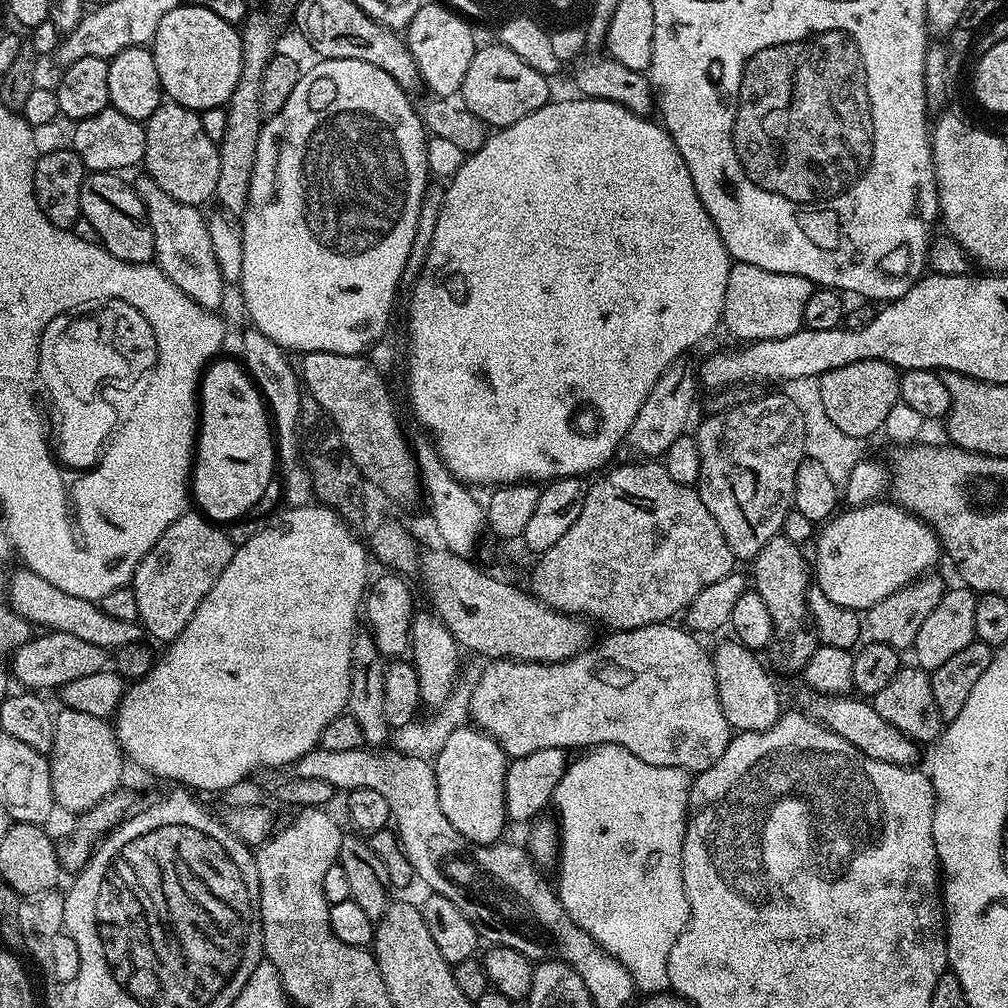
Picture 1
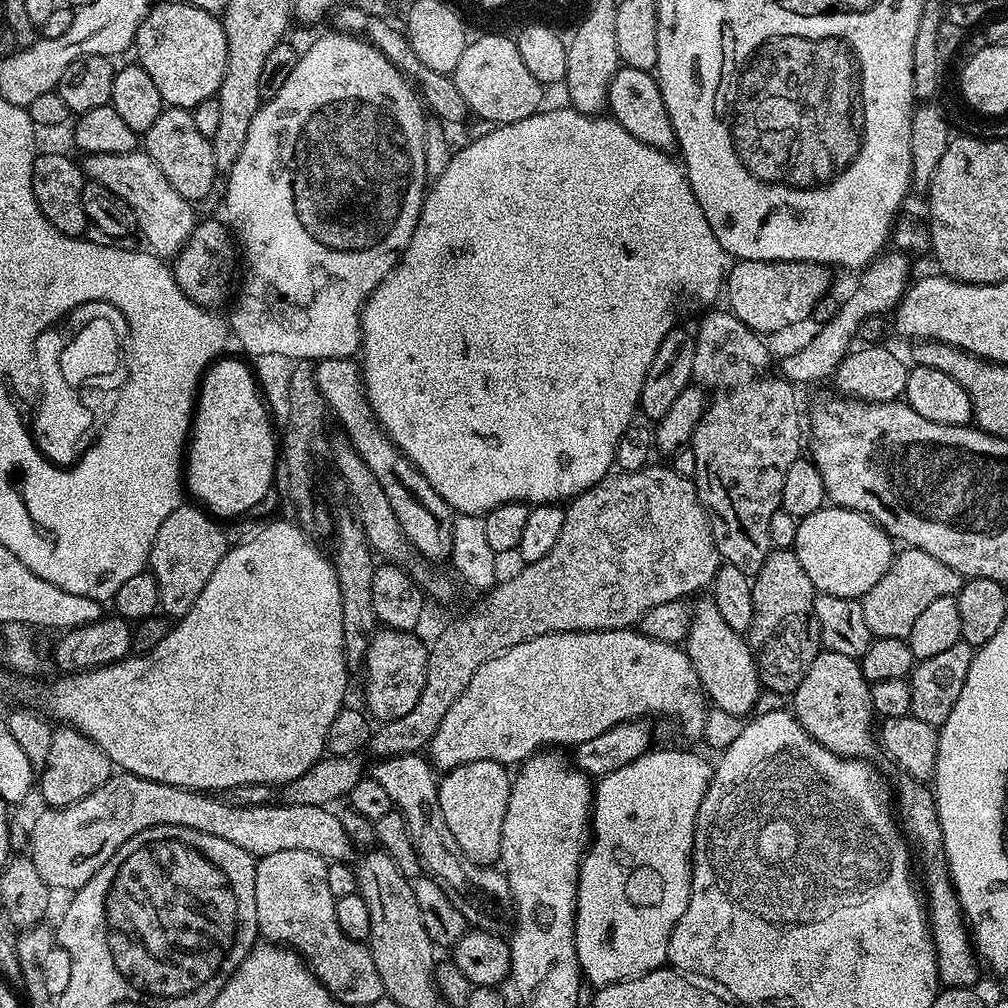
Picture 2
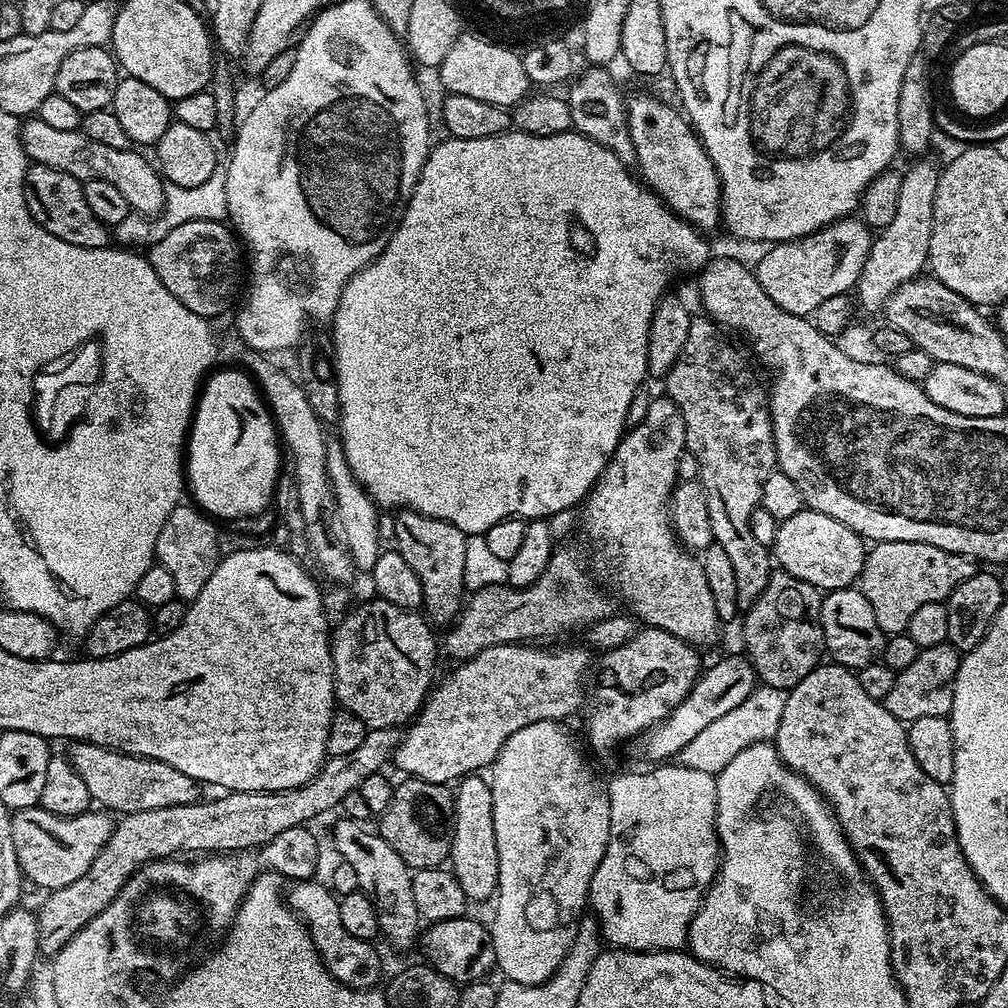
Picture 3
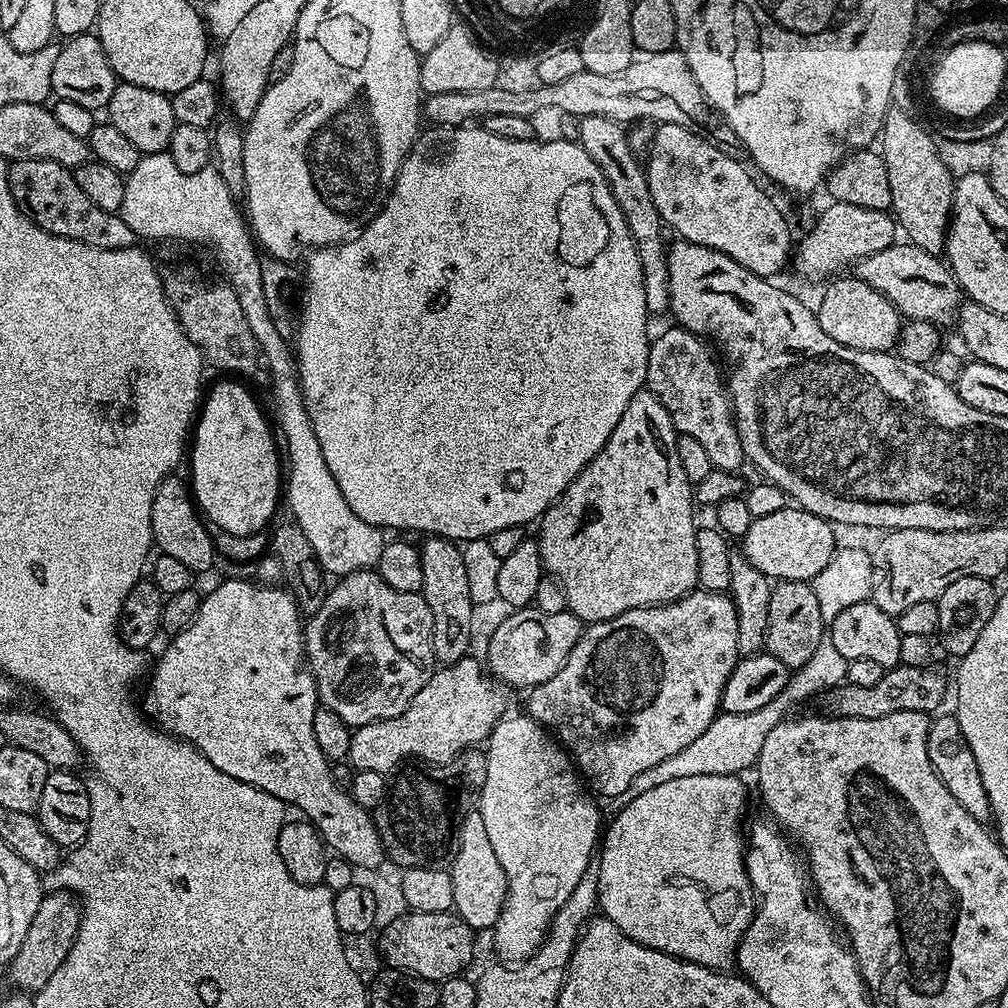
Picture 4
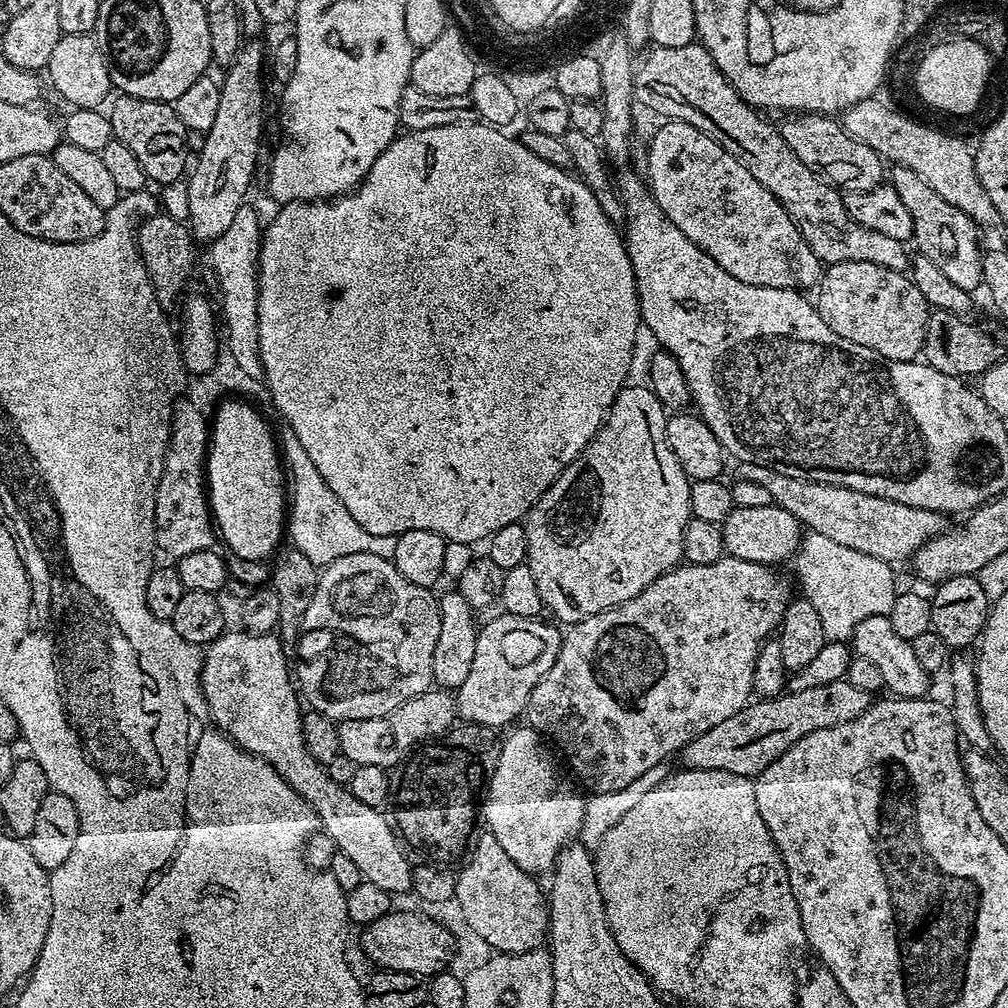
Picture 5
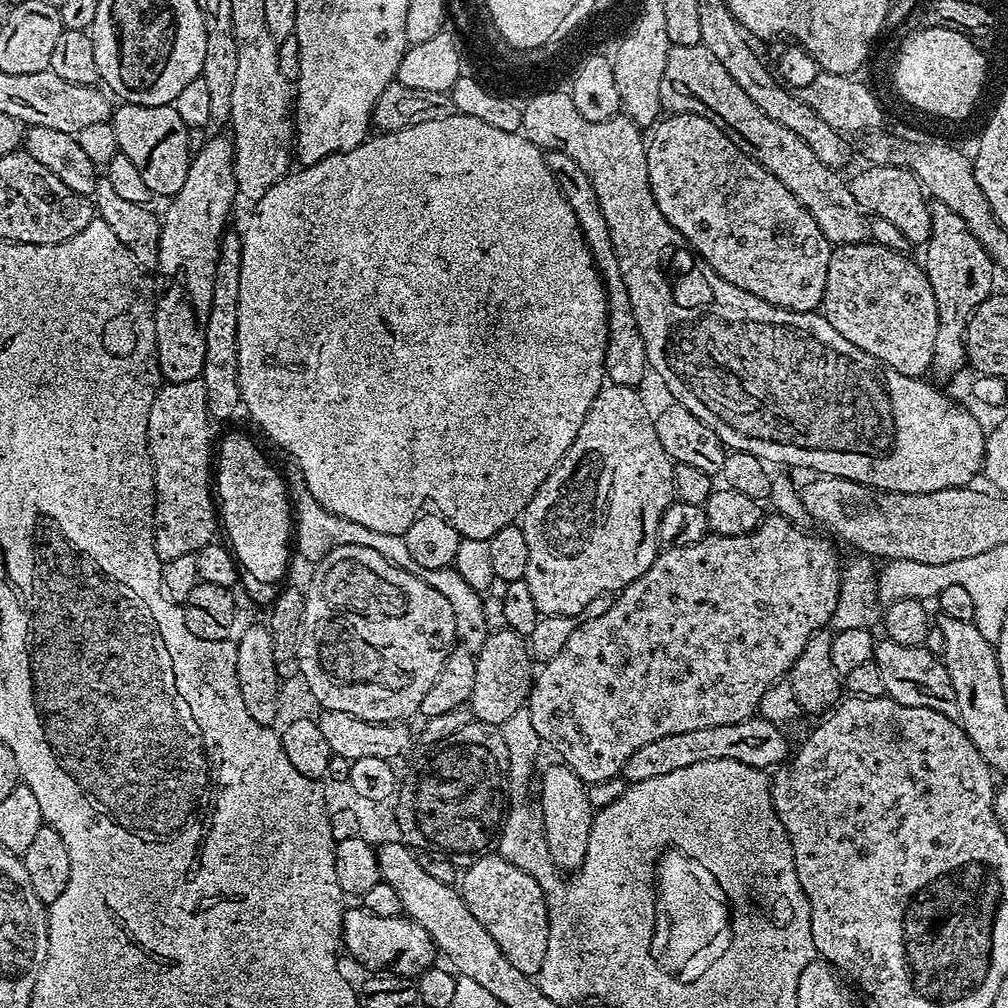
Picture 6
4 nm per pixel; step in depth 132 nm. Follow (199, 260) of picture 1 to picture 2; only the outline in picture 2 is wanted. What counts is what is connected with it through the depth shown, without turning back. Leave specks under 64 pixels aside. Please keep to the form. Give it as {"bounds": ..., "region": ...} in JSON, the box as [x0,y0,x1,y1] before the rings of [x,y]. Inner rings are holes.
{"bounds":[82,150,198,258],"region":[[[137,150],[126,154],[94,154],[85,155],[82,160],[82,171],[93,184],[106,186],[106,190],[114,190],[122,202],[130,206],[136,219],[136,228],[149,249],[161,258],[174,258],[184,248],[190,234],[196,229],[198,215],[193,201],[182,198],[166,174],[158,170],[158,162],[150,158],[147,152]]]}

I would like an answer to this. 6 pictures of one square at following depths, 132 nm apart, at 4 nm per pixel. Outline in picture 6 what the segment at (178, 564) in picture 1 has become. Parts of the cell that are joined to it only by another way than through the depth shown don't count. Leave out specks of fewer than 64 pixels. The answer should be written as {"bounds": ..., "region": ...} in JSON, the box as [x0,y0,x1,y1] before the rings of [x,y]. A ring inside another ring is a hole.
{"bounds":[148,378,218,561],"region":[[[200,378],[190,382],[165,383],[156,392],[148,419],[148,453],[156,483],[156,505],[152,511],[154,550],[160,561],[179,558],[181,554],[195,556],[202,546],[213,543],[218,532],[218,504],[214,499],[214,421],[207,412],[206,388]]]}

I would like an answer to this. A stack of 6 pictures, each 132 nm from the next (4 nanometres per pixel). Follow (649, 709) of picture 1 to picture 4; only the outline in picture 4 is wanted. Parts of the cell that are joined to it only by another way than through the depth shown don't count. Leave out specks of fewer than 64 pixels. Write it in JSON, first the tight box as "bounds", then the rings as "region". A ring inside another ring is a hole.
{"bounds":[347,659,505,774],"region":[[[472,659],[445,664],[433,672],[402,714],[359,725],[350,738],[347,763],[353,764],[356,770],[388,774],[413,758],[430,764],[445,764],[470,747],[483,745],[492,727],[505,715],[505,689],[489,675],[481,661],[479,664]]]}

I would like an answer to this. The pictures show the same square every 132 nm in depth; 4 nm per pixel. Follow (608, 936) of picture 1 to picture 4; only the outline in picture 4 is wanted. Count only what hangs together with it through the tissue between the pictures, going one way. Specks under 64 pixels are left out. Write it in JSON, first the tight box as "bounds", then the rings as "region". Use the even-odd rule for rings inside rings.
{"bounds":[598,774,758,970],"region":[[[702,774],[701,776],[691,776],[690,778],[674,778],[674,782],[662,782],[662,786],[654,786],[654,790],[646,790],[646,794],[638,794],[638,798],[634,798],[628,804],[623,805],[619,810],[620,813],[612,820],[612,825],[607,825],[606,831],[602,836],[602,847],[598,852],[598,859],[600,861],[600,898],[598,901],[598,908],[603,915],[608,917],[610,922],[614,922],[614,926],[618,926],[618,930],[622,930],[622,934],[626,934],[634,942],[638,942],[647,948],[653,948],[659,952],[665,952],[671,956],[676,956],[679,960],[688,960],[692,964],[701,964],[703,968],[714,968],[717,970],[724,970],[729,967],[736,959],[736,948],[740,944],[740,940],[744,937],[745,930],[750,926],[752,917],[755,916],[758,907],[758,897],[752,887],[752,882],[748,877],[748,869],[744,866],[744,857],[746,855],[746,840],[742,835],[740,836],[740,815],[744,812],[744,784],[739,775],[734,776],[719,776],[718,774]]]}

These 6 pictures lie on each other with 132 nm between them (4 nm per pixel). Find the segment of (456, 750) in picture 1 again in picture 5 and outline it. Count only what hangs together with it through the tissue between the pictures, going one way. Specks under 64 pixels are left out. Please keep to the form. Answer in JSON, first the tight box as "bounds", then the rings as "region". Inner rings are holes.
{"bounds":[454,834,550,954],"region":[[[491,834],[475,841],[470,852],[470,859],[459,869],[456,878],[456,895],[454,904],[460,907],[460,916],[468,923],[468,928],[480,940],[500,954],[526,954],[535,948],[544,948],[550,936],[548,926],[548,901],[545,889],[536,885],[537,877],[531,872],[522,870],[502,846],[498,846],[498,838]]]}

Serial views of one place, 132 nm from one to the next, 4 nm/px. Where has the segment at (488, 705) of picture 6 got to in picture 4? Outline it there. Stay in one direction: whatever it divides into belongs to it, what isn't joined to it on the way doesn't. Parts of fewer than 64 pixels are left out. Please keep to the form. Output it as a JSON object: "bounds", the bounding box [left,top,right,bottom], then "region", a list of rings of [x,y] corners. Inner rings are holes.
{"bounds":[487,606,582,690],"region":[[[529,606],[509,611],[509,616],[493,630],[488,640],[487,671],[509,689],[531,690],[554,678],[554,674],[562,670],[570,650],[574,650],[582,631],[582,622],[573,612],[535,612],[534,609]]]}

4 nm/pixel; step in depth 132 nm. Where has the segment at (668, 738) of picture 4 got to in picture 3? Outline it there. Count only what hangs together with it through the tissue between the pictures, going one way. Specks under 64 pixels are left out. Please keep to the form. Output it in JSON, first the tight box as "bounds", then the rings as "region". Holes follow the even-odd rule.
{"bounds":[588,627,702,752],"region":[[[641,627],[625,644],[607,649],[600,660],[600,685],[591,689],[592,713],[588,716],[588,744],[596,752],[612,752],[623,740],[643,737],[644,733],[661,724],[688,696],[702,673],[700,656],[693,645],[661,628]]]}

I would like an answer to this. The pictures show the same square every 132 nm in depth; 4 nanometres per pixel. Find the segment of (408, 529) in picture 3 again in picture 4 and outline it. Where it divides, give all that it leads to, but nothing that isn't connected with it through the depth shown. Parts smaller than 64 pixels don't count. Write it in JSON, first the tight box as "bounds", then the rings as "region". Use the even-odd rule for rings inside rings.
{"bounds":[419,535,474,665],"region":[[[429,535],[425,544],[419,545],[422,562],[422,586],[426,606],[434,618],[432,641],[437,665],[453,664],[469,655],[468,643],[472,640],[472,611],[474,605],[470,598],[469,579],[459,543],[445,540],[443,536]]]}

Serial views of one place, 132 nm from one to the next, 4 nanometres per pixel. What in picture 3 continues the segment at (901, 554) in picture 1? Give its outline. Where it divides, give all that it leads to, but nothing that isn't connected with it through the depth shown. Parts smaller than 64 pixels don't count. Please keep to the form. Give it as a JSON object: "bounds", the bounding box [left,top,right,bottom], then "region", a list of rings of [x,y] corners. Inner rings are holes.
{"bounds":[771,508,866,590],"region":[[[805,508],[803,512],[794,514],[794,518],[780,521],[778,538],[773,542],[771,551],[774,560],[783,571],[789,572],[794,578],[802,578],[802,582],[810,582],[810,586],[821,590],[846,588],[855,585],[860,579],[860,572],[864,568],[866,555],[866,541],[850,526],[838,522],[838,518],[830,518],[830,514],[818,514],[813,508]]]}

